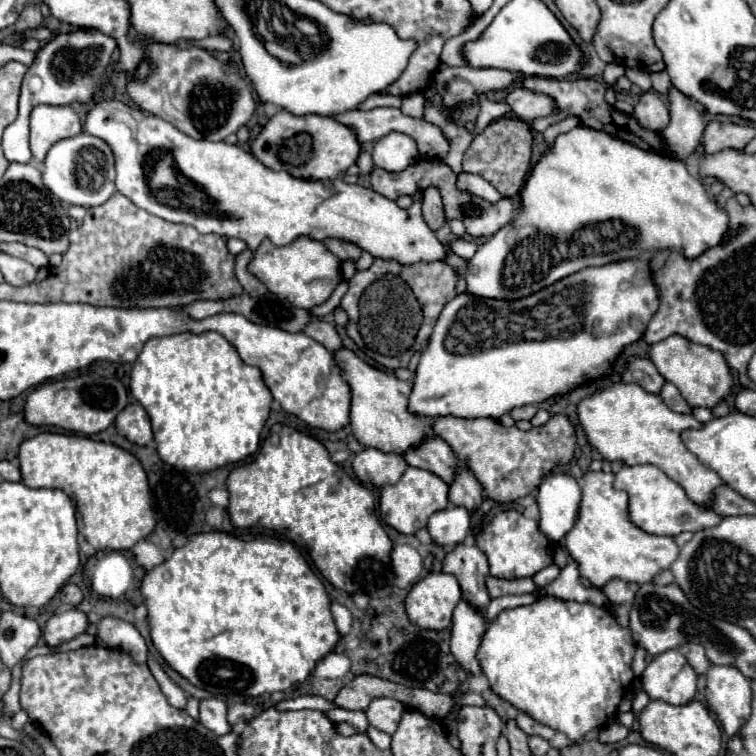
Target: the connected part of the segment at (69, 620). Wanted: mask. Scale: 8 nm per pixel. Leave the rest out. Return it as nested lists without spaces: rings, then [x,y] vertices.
[[[71,608],[61,614],[53,614],[45,628],[43,628],[43,638],[49,646],[57,646],[63,642],[73,640],[77,634],[83,634],[87,628],[87,616],[79,612],[77,608]]]

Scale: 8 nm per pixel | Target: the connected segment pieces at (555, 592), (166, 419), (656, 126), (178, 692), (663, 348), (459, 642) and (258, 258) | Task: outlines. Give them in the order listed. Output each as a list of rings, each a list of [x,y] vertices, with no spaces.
[[[569,562],[551,584],[547,584],[539,590],[539,596],[555,596],[555,598],[561,598],[561,600],[577,600],[577,602],[587,600],[587,602],[597,604],[601,608],[609,606],[609,600],[603,594],[603,590],[587,588],[579,582],[577,562]]]
[[[179,332],[147,340],[133,364],[129,388],[133,398],[149,412],[161,460],[187,472],[209,472],[253,456],[259,448],[259,436],[273,402],[261,370],[245,364],[235,346],[217,332]]]
[[[645,92],[639,98],[633,116],[643,128],[651,132],[661,132],[669,124],[669,108],[655,92]]]
[[[149,656],[149,670],[153,672],[155,680],[159,682],[159,686],[161,686],[161,690],[163,690],[163,694],[167,696],[169,704],[175,706],[177,710],[185,710],[185,706],[187,706],[187,696],[185,696],[185,692],[183,692],[175,682],[169,680],[169,676],[159,668],[159,664],[157,664],[151,656]]]
[[[669,336],[669,340],[651,344],[649,356],[651,356],[651,362],[657,366],[659,374],[667,382],[675,384],[681,396],[693,408],[715,408],[721,400],[725,400],[733,392],[735,382],[725,356],[709,346],[695,344],[691,340],[685,340],[683,336]]]
[[[461,600],[453,610],[453,636],[451,636],[451,652],[461,662],[461,666],[471,672],[479,674],[479,662],[475,652],[479,648],[481,636],[485,632],[485,618],[465,600]]]
[[[299,236],[289,246],[281,248],[273,246],[269,240],[263,240],[261,246],[253,252],[253,258],[247,268],[267,286],[269,292],[305,310],[323,304],[331,296],[335,286],[341,282],[341,260],[337,260],[337,256],[333,256],[323,242],[313,240],[309,236]]]

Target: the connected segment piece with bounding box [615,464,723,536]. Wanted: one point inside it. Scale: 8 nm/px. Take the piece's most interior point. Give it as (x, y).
(658, 505)

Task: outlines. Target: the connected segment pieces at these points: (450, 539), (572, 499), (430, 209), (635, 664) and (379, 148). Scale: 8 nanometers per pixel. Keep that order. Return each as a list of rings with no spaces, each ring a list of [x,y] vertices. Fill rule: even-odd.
[[[445,508],[429,518],[427,530],[435,544],[457,546],[471,530],[471,514],[465,508]]]
[[[569,474],[547,476],[537,492],[541,532],[559,542],[575,526],[581,506],[581,488]]]
[[[427,188],[423,194],[423,218],[431,230],[439,230],[445,224],[443,202],[437,188]]]
[[[637,648],[633,657],[631,668],[636,677],[640,677],[647,666],[645,661],[647,652],[643,648]]]
[[[391,132],[383,136],[379,142],[375,142],[373,148],[373,162],[377,168],[385,168],[389,172],[401,172],[409,164],[417,162],[419,148],[417,142],[401,132]]]

